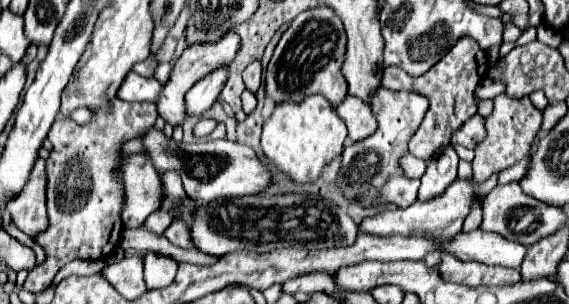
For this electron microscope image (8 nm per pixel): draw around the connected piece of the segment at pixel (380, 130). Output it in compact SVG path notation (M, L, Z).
M380 87L376 89L376 93L372 93L370 107L372 107L372 115L376 115L378 121L376 131L362 141L354 141L342 151L342 167L336 179L336 187L340 189L346 201L356 201L358 195L364 195L370 189L382 189L390 177L404 175L400 167L400 159L408 153L410 137L416 133L420 121L424 119L424 113L428 109L428 99L418 93L390 91Z

